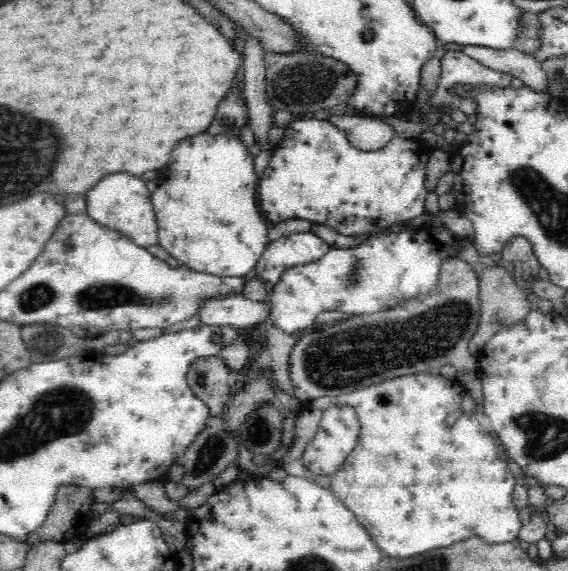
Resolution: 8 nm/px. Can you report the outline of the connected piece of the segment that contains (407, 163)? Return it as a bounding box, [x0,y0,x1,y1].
[259,118,431,236]

